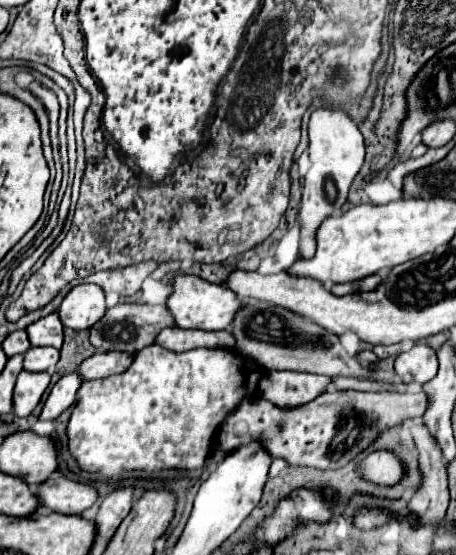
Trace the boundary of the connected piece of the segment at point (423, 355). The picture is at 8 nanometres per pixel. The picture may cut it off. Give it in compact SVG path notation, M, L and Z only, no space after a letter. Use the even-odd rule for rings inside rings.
M416 344L408 352L402 352L396 358L396 374L402 382L418 382L426 384L438 372L438 358L436 350L426 344Z

